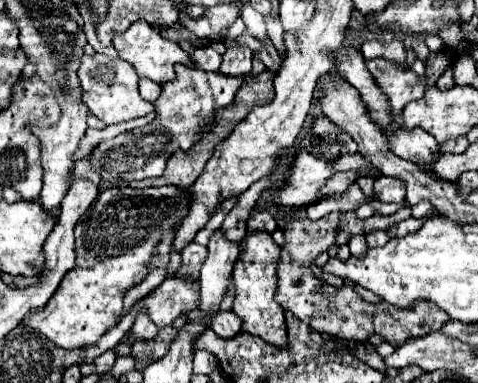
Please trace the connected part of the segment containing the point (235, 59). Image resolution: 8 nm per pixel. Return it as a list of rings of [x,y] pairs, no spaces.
[[[226,49],[226,53],[222,55],[224,61],[218,69],[218,73],[224,73],[228,77],[242,77],[248,75],[252,71],[252,59],[254,53],[250,49]]]

